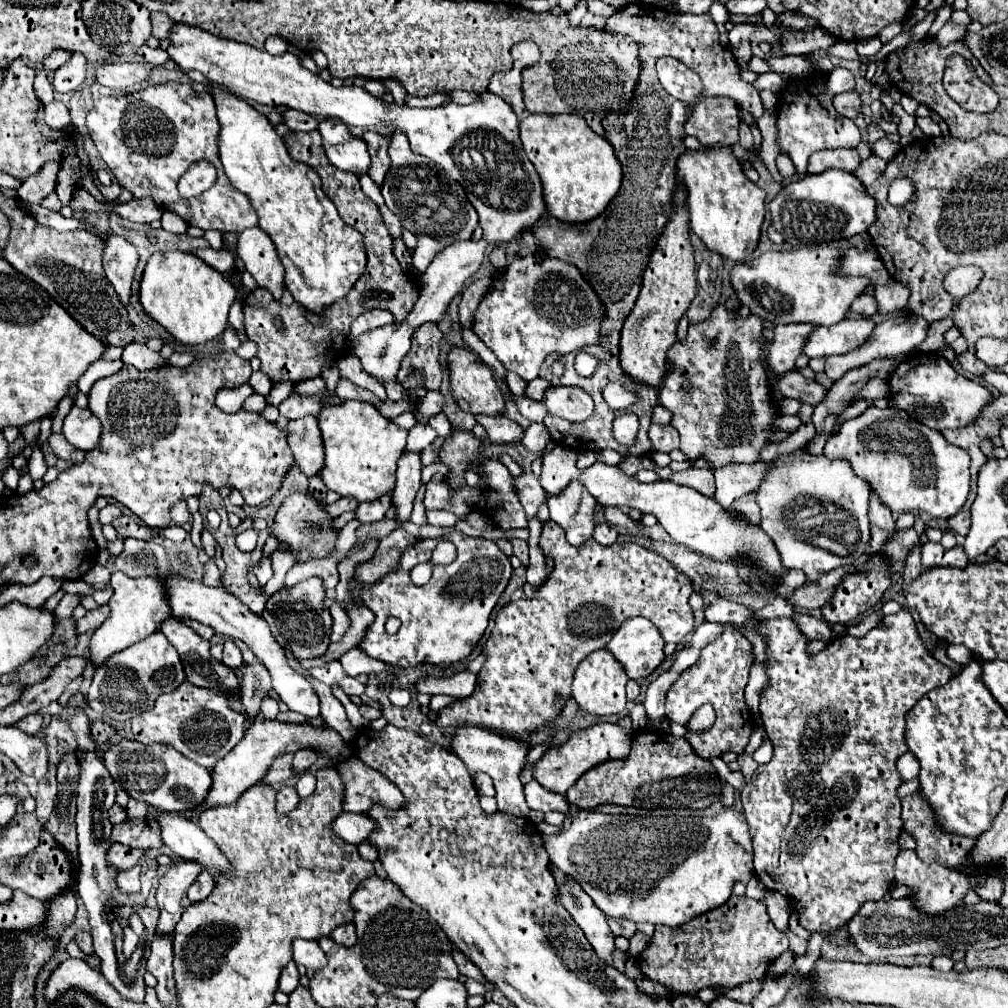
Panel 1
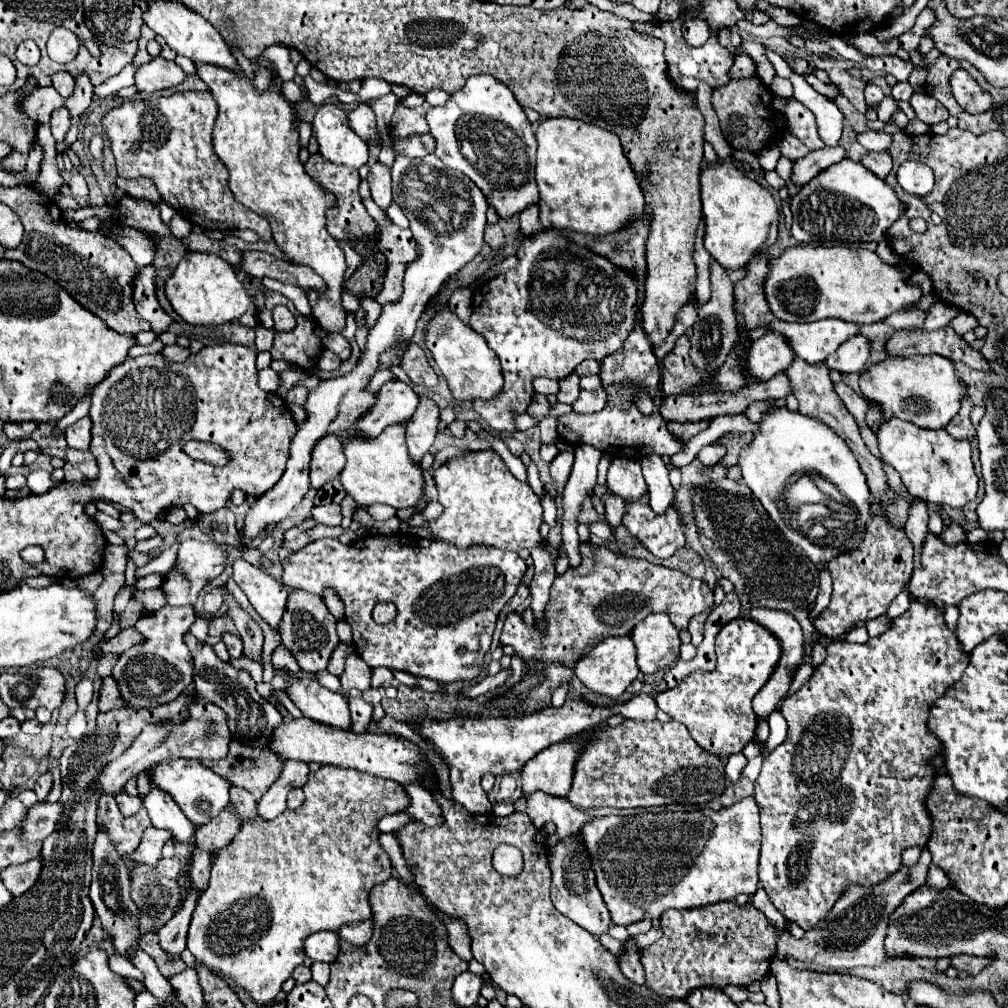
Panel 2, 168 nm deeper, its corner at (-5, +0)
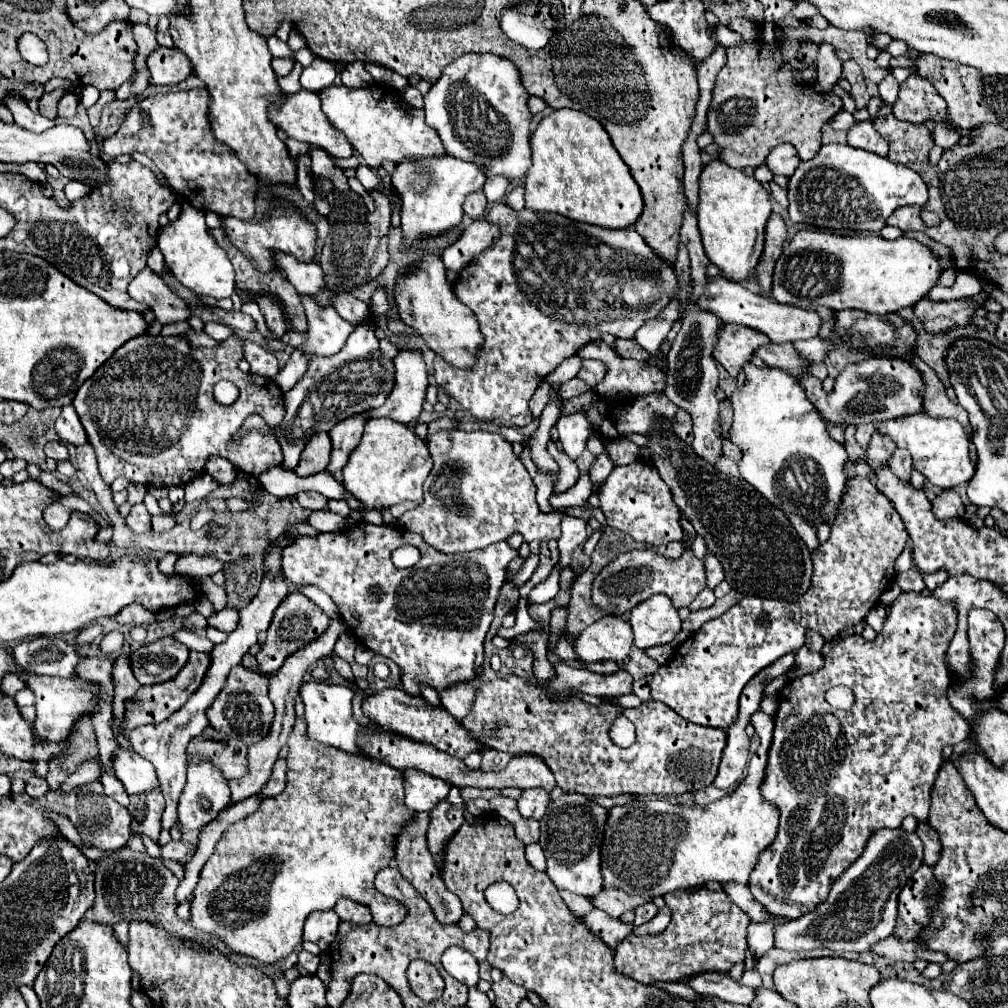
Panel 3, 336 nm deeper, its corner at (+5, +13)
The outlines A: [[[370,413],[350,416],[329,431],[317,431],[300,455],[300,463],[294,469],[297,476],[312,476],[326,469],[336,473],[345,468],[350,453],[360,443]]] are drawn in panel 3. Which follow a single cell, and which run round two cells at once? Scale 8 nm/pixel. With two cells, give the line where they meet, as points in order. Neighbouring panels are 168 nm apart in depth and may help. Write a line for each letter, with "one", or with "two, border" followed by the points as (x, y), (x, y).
A: two, border (328, 431), (330, 458), (326, 466), (327, 468)

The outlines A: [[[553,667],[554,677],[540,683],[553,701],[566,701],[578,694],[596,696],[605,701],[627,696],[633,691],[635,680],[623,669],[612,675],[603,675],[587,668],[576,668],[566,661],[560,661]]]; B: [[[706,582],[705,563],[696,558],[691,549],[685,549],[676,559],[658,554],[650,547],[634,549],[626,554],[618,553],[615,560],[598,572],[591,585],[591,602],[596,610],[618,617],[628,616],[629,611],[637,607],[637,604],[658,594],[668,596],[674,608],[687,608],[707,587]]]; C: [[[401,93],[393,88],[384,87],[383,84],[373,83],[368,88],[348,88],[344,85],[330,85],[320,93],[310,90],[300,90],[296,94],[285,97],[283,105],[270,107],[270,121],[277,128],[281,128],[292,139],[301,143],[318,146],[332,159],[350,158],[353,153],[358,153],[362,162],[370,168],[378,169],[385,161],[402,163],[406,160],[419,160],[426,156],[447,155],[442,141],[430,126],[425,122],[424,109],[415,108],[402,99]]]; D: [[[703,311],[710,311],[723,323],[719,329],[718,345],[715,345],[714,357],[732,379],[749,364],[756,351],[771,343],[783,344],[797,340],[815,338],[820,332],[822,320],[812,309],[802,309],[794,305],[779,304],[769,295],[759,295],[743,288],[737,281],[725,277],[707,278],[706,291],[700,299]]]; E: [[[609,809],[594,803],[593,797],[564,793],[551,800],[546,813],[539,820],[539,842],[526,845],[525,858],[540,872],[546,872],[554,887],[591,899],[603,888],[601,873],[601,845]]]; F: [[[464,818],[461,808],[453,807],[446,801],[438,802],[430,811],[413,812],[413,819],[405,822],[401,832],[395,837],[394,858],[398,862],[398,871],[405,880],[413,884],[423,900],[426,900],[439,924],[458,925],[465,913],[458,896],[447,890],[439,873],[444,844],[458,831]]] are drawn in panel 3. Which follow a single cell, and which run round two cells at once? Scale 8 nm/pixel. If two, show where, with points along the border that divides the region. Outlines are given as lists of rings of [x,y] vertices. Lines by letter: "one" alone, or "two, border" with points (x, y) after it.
A: one
B: one
C: two, border (319, 93), (321, 109), (325, 117), (342, 132), (356, 151)
D: two, border (723, 323), (733, 322), (752, 327), (764, 334), (771, 342)
E: two, border (539, 842), (545, 855), (545, 870)
F: two, border (429, 811), (429, 823), (426, 828), (425, 840), (433, 861), (438, 866)

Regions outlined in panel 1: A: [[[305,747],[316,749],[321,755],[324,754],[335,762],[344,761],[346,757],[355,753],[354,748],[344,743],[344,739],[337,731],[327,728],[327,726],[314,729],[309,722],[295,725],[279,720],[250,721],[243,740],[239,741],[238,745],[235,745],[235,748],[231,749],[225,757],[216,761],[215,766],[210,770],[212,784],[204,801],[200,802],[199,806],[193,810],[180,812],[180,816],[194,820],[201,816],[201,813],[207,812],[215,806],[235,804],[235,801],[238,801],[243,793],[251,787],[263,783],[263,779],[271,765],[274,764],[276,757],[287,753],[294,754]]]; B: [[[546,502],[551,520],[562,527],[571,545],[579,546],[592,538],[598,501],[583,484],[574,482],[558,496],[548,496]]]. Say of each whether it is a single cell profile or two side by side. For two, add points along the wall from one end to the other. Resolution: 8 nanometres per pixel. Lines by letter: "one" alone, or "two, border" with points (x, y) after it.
A: one
B: one

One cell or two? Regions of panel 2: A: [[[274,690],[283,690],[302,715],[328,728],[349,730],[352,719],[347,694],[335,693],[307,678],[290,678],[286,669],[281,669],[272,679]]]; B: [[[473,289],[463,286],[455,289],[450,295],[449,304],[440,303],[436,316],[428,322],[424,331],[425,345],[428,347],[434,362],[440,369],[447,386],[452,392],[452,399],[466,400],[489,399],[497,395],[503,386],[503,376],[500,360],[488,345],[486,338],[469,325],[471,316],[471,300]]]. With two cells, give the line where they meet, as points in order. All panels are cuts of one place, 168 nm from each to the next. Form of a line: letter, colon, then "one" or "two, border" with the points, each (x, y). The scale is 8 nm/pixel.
A: one
B: two, border (449, 304), (451, 310), (468, 323)

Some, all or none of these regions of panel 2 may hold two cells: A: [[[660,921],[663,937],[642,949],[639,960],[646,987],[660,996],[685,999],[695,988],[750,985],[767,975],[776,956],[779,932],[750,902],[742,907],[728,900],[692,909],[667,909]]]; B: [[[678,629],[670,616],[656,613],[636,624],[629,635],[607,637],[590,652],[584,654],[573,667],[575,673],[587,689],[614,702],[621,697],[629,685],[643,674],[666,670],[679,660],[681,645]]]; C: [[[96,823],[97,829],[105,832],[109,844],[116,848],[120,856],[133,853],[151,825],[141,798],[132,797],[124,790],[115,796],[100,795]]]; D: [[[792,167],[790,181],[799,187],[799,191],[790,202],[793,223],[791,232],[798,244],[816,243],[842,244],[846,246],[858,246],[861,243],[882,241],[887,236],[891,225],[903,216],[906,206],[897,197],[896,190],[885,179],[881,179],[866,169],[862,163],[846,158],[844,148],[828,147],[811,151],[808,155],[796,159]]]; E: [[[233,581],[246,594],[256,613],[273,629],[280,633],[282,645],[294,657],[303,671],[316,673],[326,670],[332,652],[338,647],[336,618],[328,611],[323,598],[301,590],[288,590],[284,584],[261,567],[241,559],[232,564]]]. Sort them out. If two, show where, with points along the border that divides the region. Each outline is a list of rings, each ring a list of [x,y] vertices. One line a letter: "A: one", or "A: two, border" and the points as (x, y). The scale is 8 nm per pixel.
A: one
B: two, border (631, 634), (630, 637), (636, 649), (636, 663), (641, 674)
C: two, border (114, 796), (113, 799), (117, 807), (124, 815), (134, 814), (143, 806)
D: two, border (845, 158), (824, 168), (799, 187)
E: two, border (290, 591), (279, 620), (278, 629)

